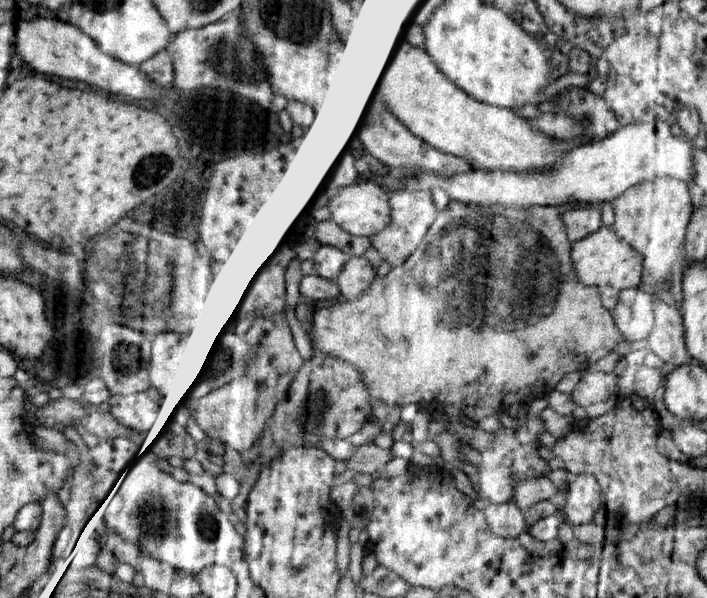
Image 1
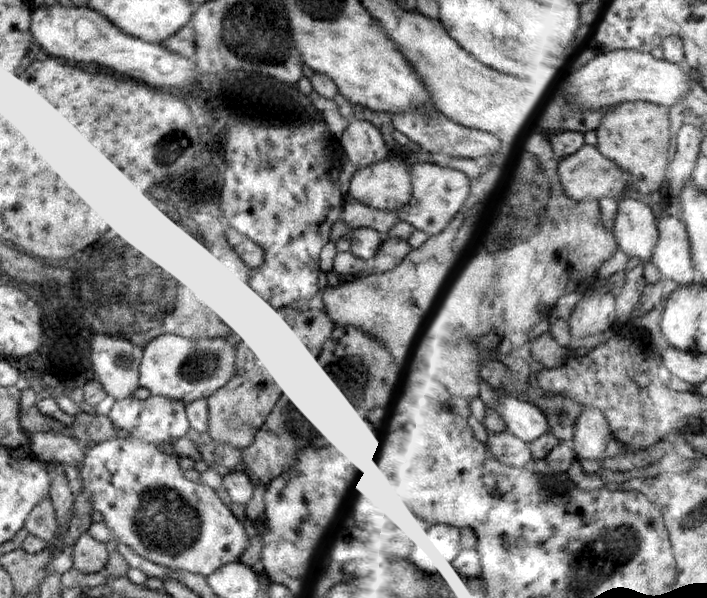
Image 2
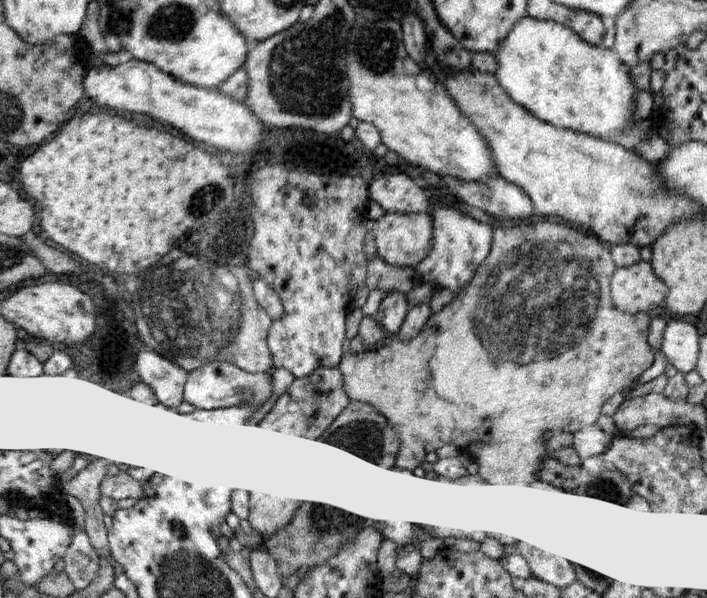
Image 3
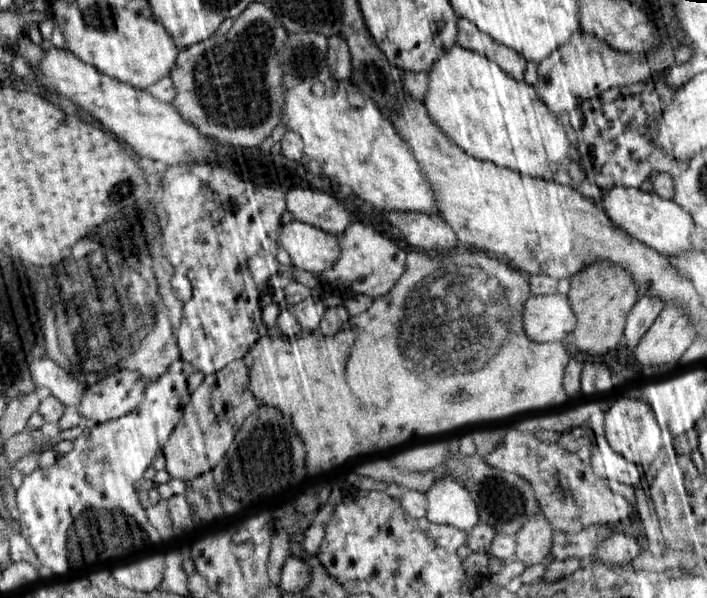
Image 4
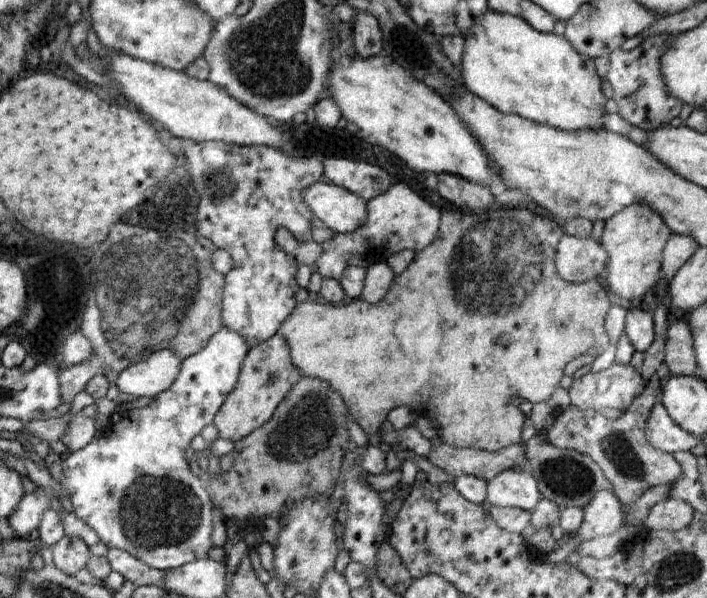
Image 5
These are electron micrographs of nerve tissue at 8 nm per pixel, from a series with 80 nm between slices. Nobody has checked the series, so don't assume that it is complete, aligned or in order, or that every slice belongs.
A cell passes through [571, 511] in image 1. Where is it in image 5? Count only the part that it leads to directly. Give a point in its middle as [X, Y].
[603, 515]

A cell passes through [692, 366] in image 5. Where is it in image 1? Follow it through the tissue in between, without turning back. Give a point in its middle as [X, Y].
[667, 340]

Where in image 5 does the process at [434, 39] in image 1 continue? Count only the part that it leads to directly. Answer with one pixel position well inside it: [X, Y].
[519, 71]

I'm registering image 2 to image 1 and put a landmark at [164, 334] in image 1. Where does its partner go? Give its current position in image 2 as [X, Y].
[157, 336]

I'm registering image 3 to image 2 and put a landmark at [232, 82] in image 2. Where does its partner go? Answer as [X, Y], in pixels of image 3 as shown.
[271, 128]

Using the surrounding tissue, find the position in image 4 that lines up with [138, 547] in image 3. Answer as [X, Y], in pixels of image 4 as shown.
[50, 512]

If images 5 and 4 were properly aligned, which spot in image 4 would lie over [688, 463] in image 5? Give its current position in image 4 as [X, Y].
[630, 498]

